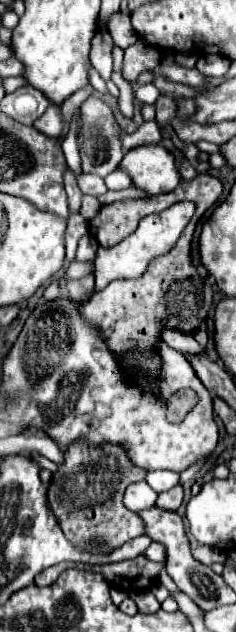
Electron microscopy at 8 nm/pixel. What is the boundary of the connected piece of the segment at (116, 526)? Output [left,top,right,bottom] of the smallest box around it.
[48,437,146,551]

